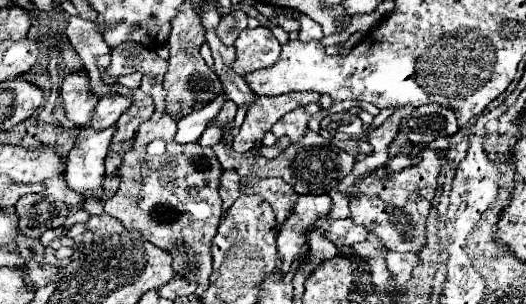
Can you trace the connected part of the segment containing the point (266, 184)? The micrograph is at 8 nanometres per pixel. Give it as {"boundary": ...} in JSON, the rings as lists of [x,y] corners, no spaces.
{"boundary":[[[242,177],[240,181],[240,191],[246,195],[260,195],[264,201],[272,205],[272,211],[276,213],[276,221],[284,223],[284,219],[290,215],[294,203],[296,203],[296,193],[294,189],[284,183],[282,179],[260,179],[260,177]]]}

